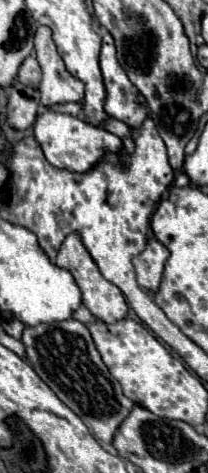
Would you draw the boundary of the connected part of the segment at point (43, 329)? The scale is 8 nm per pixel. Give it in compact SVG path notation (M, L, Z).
M74 318L54 324L38 324L24 330L22 342L26 346L28 362L36 370L36 374L72 412L82 418L82 422L94 432L100 442L112 444L114 432L130 414L134 402L122 394L118 380L110 376L86 324Z

